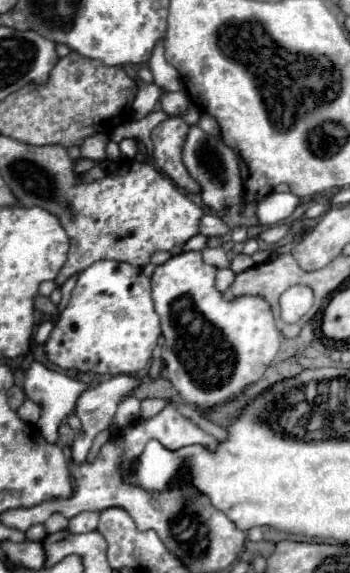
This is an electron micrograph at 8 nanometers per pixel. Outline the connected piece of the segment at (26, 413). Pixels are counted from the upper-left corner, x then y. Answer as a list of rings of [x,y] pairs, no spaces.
[[[25,401],[19,409],[17,409],[17,415],[25,421],[25,423],[37,423],[39,417],[41,417],[41,405],[33,403],[33,401]]]

